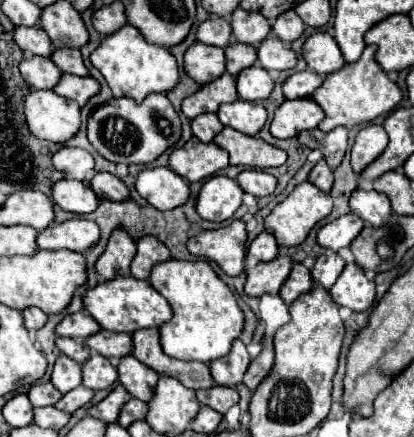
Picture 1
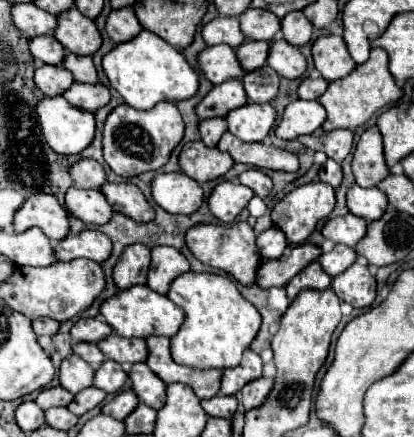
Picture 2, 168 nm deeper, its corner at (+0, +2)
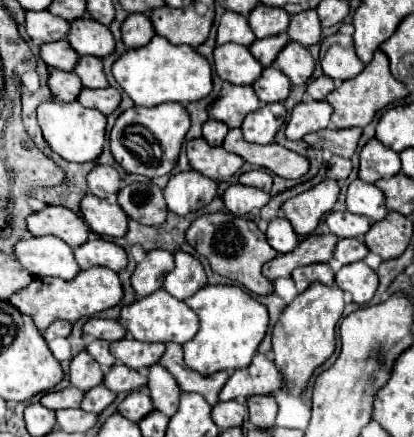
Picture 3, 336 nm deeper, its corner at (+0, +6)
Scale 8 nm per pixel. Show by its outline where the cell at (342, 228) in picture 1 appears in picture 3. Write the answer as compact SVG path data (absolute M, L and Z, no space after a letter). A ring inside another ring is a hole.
M345 210L345 212L331 212L327 216L325 224L329 226L329 232L339 236L339 238L365 236L369 226L371 226L367 216L357 216L357 214L351 214L349 210Z

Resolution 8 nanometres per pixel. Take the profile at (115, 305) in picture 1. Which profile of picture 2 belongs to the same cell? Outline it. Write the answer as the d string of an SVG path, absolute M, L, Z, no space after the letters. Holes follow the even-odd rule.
M133 286L129 290L117 292L101 306L103 320L123 338L149 338L149 336L167 336L177 334L185 320L185 312L173 304L167 296L153 292L149 286Z

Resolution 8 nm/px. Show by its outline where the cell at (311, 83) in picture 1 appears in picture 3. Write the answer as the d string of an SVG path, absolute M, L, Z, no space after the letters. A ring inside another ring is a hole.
M319 76L309 82L307 96L313 100L325 100L325 96L335 88L335 82L329 76Z

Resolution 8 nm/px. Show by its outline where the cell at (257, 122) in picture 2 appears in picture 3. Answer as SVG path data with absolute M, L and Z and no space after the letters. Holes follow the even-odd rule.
M281 102L263 104L259 110L245 116L241 130L247 142L269 144L285 122L285 106Z

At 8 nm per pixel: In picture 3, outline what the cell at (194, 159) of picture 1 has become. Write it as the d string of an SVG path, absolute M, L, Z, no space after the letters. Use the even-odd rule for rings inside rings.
M203 138L187 142L187 158L193 170L215 182L227 182L243 166L243 158L223 148L209 146Z

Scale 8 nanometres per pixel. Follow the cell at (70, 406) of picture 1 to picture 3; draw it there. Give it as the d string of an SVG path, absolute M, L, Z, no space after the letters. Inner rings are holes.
M99 384L99 386L95 386L95 388L91 388L91 390L85 392L85 398L81 402L81 410L99 414L103 408L107 408L115 400L115 396L117 396L115 392L107 390L105 386Z

